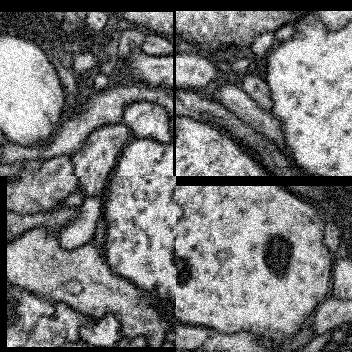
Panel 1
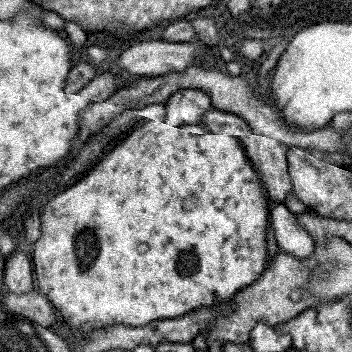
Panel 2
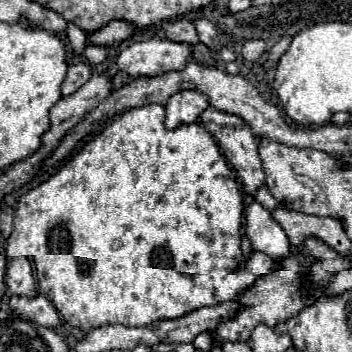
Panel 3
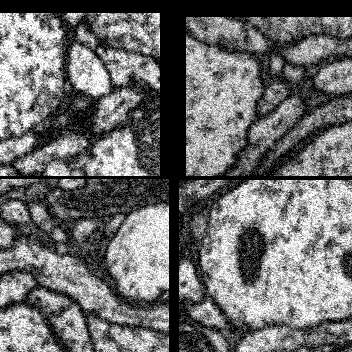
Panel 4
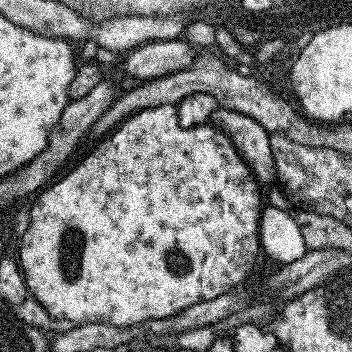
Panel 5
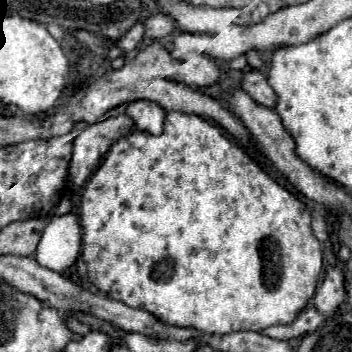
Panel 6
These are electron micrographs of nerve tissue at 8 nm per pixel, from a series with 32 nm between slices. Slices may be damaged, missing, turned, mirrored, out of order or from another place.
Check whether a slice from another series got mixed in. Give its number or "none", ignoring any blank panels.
none

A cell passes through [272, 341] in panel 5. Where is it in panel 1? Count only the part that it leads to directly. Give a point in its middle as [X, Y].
[105, 333]

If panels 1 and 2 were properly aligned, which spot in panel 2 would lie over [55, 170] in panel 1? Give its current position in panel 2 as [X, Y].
[305, 161]

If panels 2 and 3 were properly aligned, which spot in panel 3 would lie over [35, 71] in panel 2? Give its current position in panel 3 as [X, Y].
[34, 71]

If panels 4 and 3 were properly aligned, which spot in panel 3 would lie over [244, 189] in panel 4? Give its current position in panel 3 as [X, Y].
[51, 184]

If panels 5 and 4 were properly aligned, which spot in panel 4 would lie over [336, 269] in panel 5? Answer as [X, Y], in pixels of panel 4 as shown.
[143, 105]

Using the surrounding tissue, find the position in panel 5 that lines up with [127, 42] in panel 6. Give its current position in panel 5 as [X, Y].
[234, 49]

